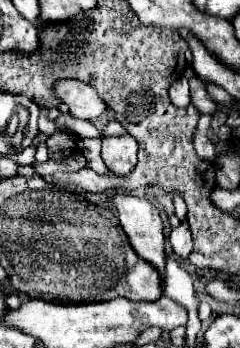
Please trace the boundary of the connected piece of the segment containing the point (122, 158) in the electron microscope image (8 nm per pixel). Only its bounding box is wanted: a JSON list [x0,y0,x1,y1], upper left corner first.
[102,135,138,175]

